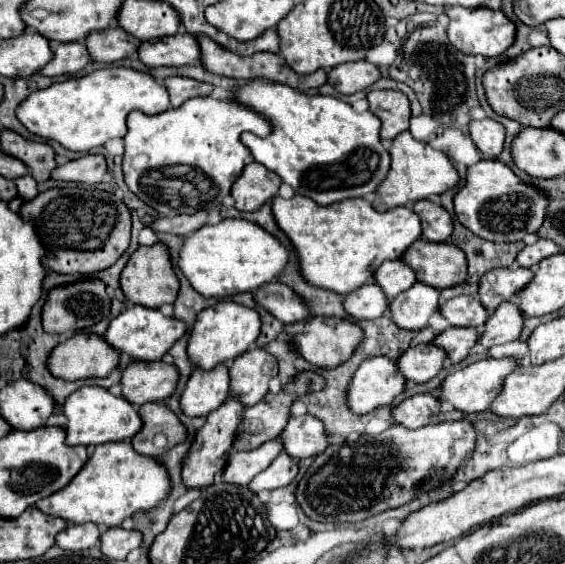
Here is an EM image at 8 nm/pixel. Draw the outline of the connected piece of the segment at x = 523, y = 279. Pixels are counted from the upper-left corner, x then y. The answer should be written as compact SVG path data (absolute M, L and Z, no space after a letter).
M508 267L508 269L494 269L484 273L478 283L480 303L492 313L502 301L510 301L518 289L530 283L534 273L522 267Z

